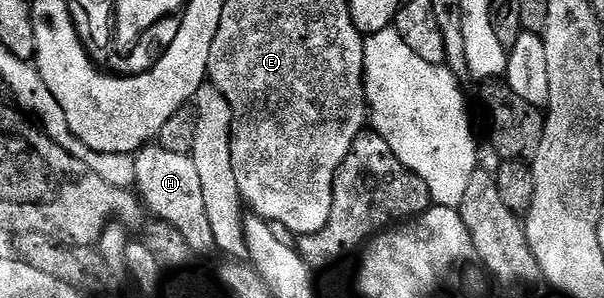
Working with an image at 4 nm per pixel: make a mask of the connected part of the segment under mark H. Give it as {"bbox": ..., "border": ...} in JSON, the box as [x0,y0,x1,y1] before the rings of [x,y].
{"bbox":[134,143,214,247],"border":[[[157,143],[148,144],[134,154],[137,179],[134,188],[144,206],[157,213],[158,220],[167,221],[181,231],[183,238],[193,247],[214,246],[213,227],[209,227],[209,215],[205,211],[205,199],[197,167],[186,153],[165,151]]]}

